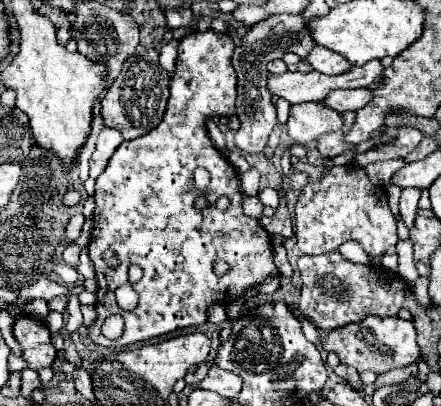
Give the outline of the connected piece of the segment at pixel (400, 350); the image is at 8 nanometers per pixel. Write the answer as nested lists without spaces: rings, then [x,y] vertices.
[[[367,318],[355,324],[347,324],[339,330],[329,332],[323,338],[323,348],[327,352],[335,352],[343,364],[353,366],[359,372],[371,370],[375,374],[385,374],[389,370],[409,366],[417,362],[421,354],[415,342],[413,322],[401,318]]]

